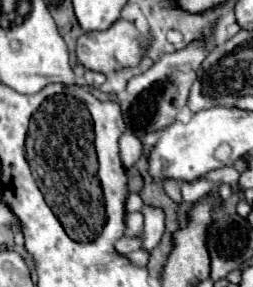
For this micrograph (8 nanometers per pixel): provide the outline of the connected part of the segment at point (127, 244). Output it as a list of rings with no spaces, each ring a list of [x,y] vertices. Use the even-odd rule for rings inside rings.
[[[139,234],[137,238],[121,238],[117,244],[115,244],[115,248],[117,248],[117,252],[121,252],[121,254],[129,254],[129,252],[133,252],[133,250],[139,250],[141,248],[141,242],[143,242],[143,234]]]

